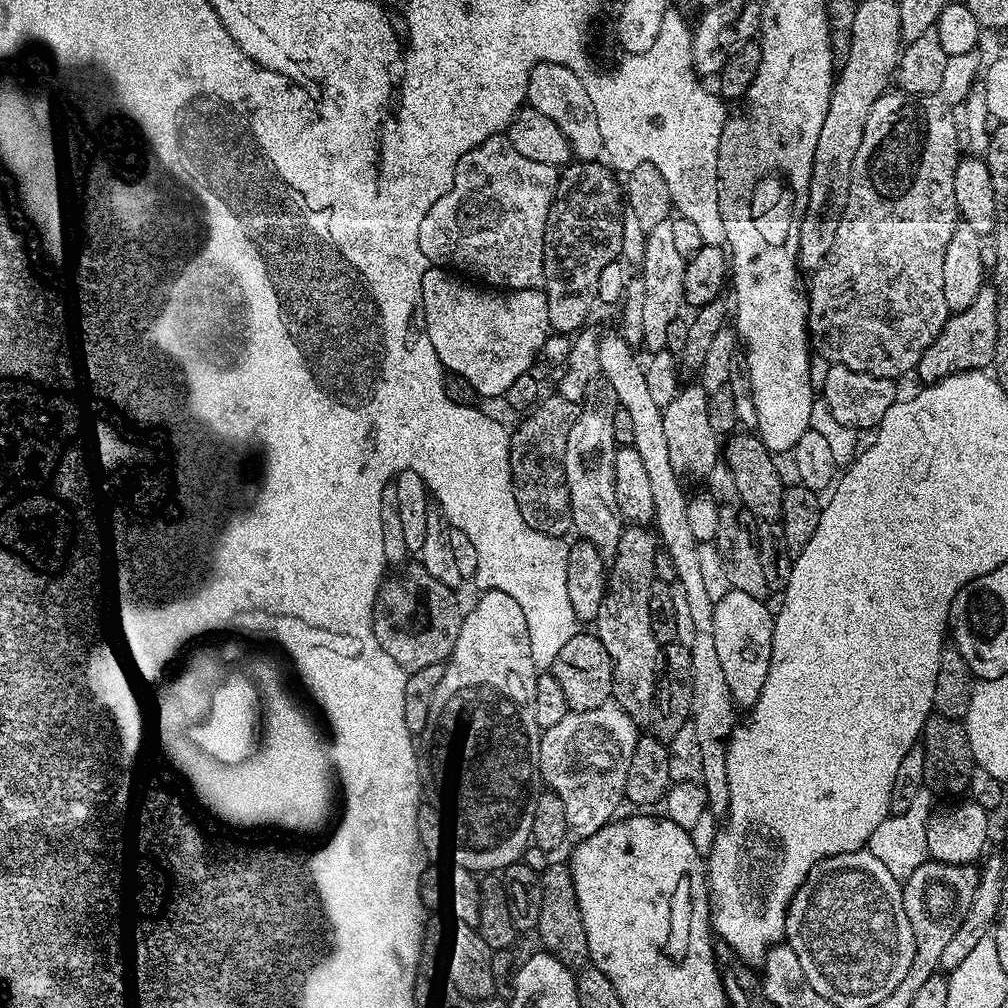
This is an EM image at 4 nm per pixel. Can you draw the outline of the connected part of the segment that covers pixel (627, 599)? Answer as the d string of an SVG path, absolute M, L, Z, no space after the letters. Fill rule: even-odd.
M644 526L625 527L614 553L616 561L611 561L606 576L606 591L594 622L594 634L602 646L606 646L606 654L610 654L612 663L611 699L637 726L652 723L656 685L662 671L662 646L654 638L654 630L650 626L650 598L656 580L654 558L657 551L655 531Z

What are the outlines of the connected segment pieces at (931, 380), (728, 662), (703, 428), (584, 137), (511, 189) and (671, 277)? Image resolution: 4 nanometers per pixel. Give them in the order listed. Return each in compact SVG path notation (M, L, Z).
M986 286L978 294L978 298L974 298L970 306L966 306L966 310L949 315L946 326L942 326L938 338L934 338L926 354L922 354L922 358L916 363L914 372L915 375L920 375L921 385L937 384L939 380L959 372L978 372L987 369L995 361L998 338L997 303L997 289Z
M735 590L714 603L714 642L718 659L726 674L726 686L730 686L733 705L744 707L744 710L751 709L758 702L762 686L770 674L776 622L773 609L766 605L764 600Z
M698 382L685 383L674 402L667 404L662 409L663 429L666 430L667 449L670 452L670 464L674 468L674 474L681 481L703 481L714 470L721 455L722 448L718 442L718 435L710 428L707 402L709 393Z
M535 64L528 78L527 103L534 110L546 114L558 130L566 136L577 161L599 161L604 156L602 130L598 127L598 114L584 84L569 68L561 64Z
M503 135L492 136L474 146L458 158L450 190L442 194L430 210L426 210L422 226L418 226L421 257L429 265L451 270L492 290L517 292L543 289L543 238L546 235L547 214L554 202L557 177L557 168L518 154L518 150L514 150L512 143Z
M671 223L654 226L654 230L647 232L645 238L645 260L638 267L638 279L646 286L646 299L642 305L642 344L648 347L649 353L663 352L669 347L668 335L672 332L672 323L676 320L680 308L685 307L684 279L686 278L686 257L678 254L674 243L674 230Z

